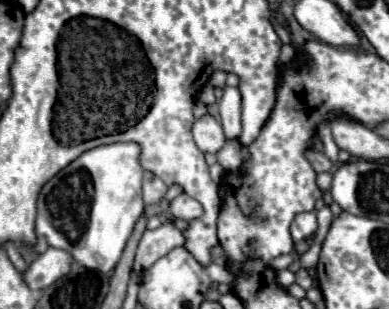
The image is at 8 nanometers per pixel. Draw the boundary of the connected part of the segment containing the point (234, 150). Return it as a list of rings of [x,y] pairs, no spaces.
[[[227,141],[225,147],[217,153],[217,159],[219,159],[219,165],[221,165],[225,171],[235,171],[235,173],[237,173],[237,171],[243,167],[239,141]]]

